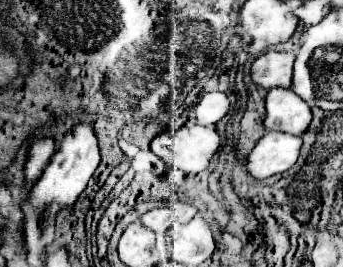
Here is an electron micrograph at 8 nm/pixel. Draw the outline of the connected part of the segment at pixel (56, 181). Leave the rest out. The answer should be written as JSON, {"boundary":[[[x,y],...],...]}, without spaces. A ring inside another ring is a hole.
{"boundary":[[[78,122],[70,132],[64,134],[64,140],[60,142],[58,152],[54,154],[54,158],[46,166],[44,174],[40,176],[40,180],[32,186],[32,190],[28,194],[28,200],[34,206],[36,220],[40,220],[44,214],[48,214],[54,202],[56,202],[56,208],[72,206],[76,202],[76,198],[80,196],[80,192],[86,188],[86,184],[92,178],[98,164],[100,164],[100,148],[98,148],[94,126],[90,122]]]}

